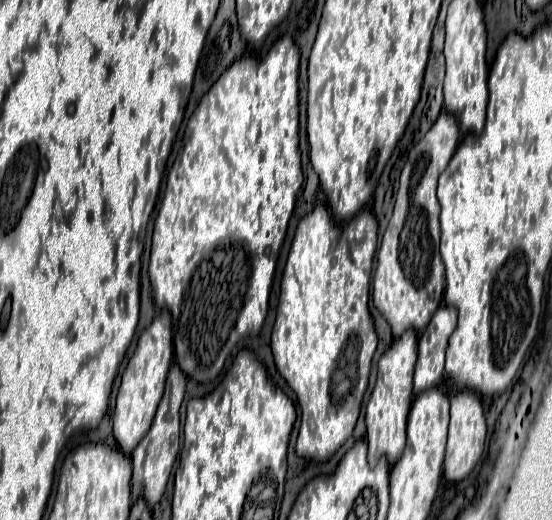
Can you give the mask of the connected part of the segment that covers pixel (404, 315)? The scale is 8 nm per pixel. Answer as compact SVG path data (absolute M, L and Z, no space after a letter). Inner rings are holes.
M441 112L421 142L409 152L401 170L393 216L383 234L373 272L373 306L389 322L393 336L401 336L407 328L423 332L443 300L445 268L439 256L439 202L435 188L439 174L447 168L459 144L459 134L457 118Z

